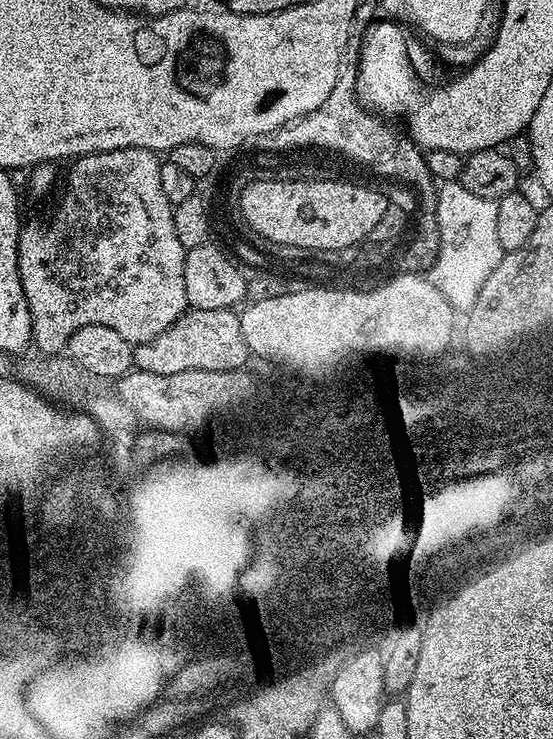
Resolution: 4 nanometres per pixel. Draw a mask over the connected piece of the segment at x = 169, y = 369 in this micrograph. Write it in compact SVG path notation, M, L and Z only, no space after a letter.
M188 308L171 328L163 332L149 344L141 344L133 351L135 367L141 372L156 374L178 374L185 370L214 370L215 372L235 373L250 360L250 353L246 346L246 338L242 338L240 317L233 309L227 311L198 310Z

